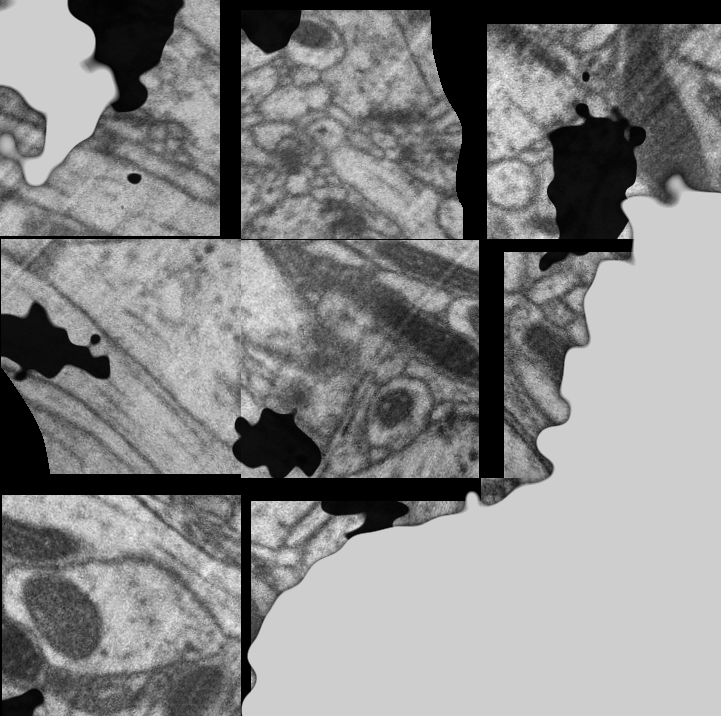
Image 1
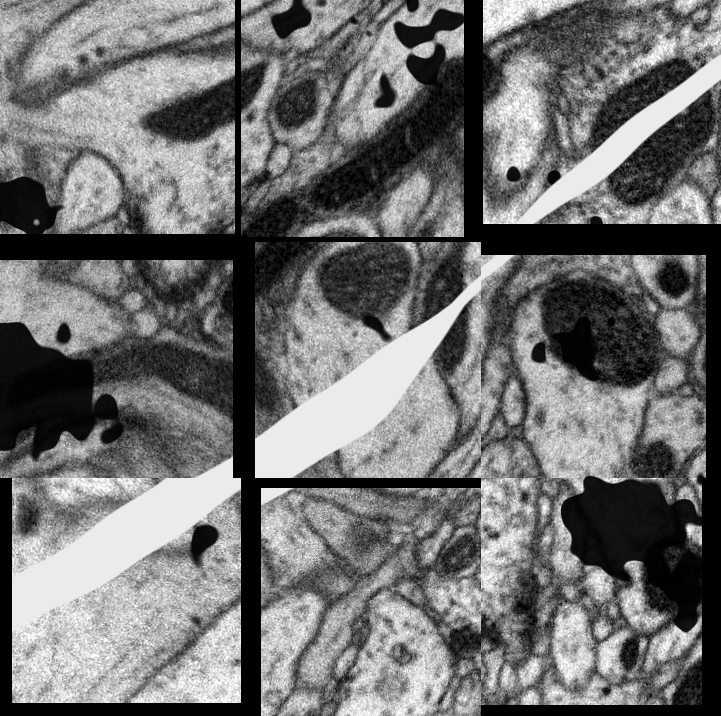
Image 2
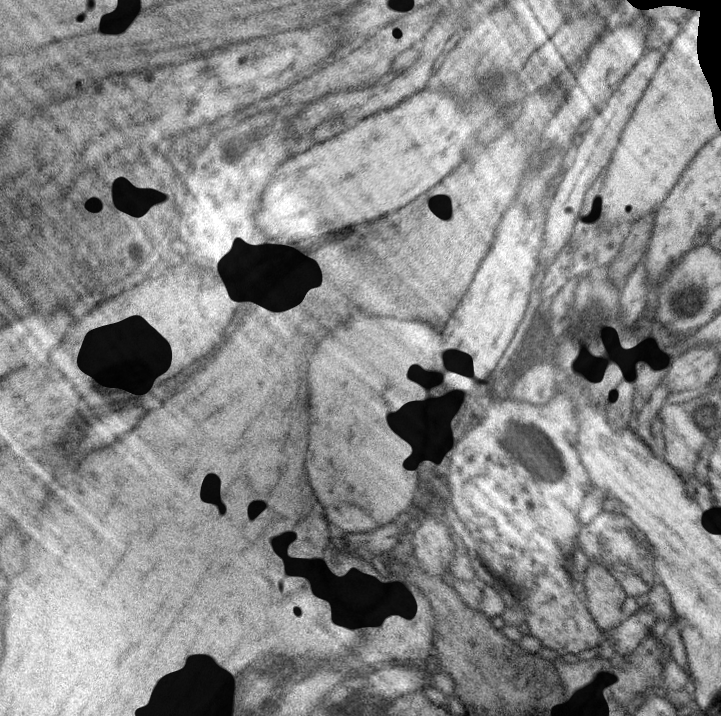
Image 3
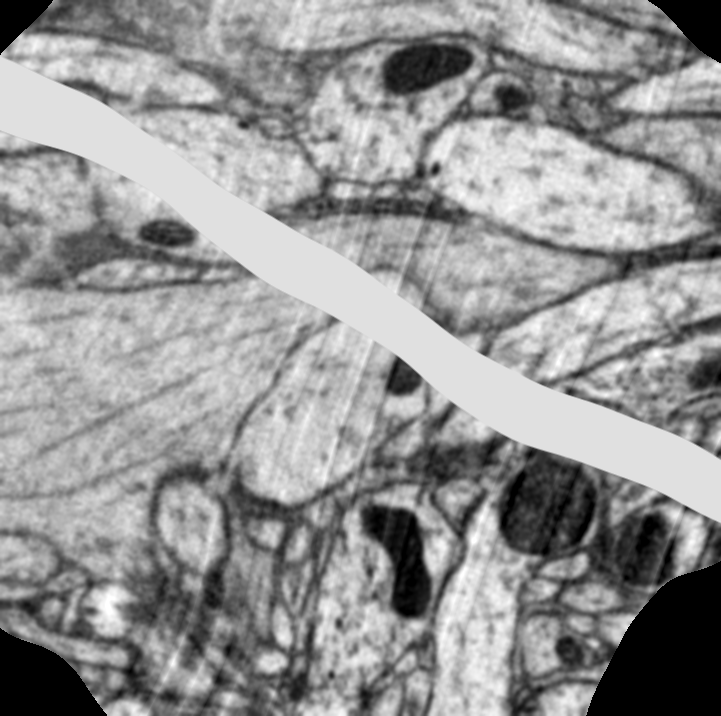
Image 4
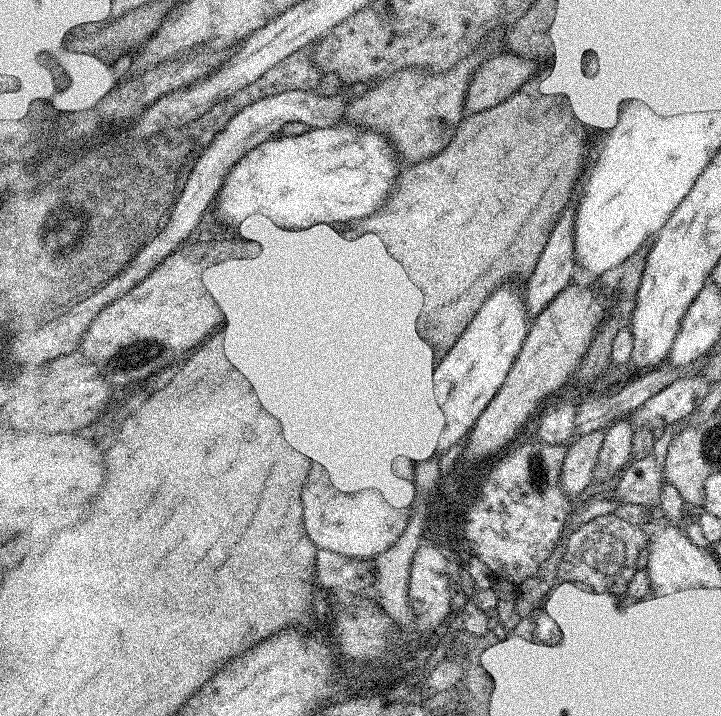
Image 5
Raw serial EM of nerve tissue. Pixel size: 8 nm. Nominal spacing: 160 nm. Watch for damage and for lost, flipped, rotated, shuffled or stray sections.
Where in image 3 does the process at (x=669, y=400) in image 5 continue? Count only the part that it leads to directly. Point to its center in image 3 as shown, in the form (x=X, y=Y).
(x=695, y=370)

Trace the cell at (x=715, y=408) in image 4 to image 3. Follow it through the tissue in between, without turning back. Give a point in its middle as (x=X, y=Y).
(x=636, y=242)

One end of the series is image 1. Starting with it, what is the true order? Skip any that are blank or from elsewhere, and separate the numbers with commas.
1, 2, 4, 3, 5

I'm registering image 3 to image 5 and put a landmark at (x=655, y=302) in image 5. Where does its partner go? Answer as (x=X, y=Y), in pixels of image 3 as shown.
(x=647, y=285)

